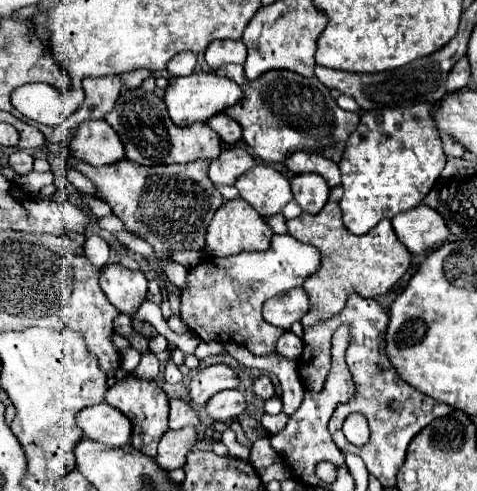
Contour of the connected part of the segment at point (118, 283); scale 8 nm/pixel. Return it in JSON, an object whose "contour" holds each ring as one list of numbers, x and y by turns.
{"contour":[[110,265,102,269,100,287,108,301,124,315,134,315,146,301,148,281,142,271,130,271,122,265]]}

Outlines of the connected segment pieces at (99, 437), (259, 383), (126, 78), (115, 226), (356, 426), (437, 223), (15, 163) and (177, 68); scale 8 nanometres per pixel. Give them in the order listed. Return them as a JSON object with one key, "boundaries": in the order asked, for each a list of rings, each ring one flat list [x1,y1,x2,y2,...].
{"boundaries":[[[108,403,82,409,76,415,76,423,84,431,86,439,108,447,122,447,128,443,128,435,132,435,132,425,128,419,124,419,124,415,120,415,114,407,108,407]],[[266,375,256,377,252,389,254,389,262,399,270,399,270,397,274,395,274,385,272,385,272,381,270,381]],[[140,69,140,71,132,71,132,73,128,73,128,75,120,75,120,79,124,81,124,85,126,85,128,89,136,89,136,87,140,87,142,81,144,81,146,77,150,77,150,71,144,71,144,69]],[[108,215,108,217,102,217,98,219,98,225,110,233,116,233,120,229,124,229,124,225,120,223,120,219,116,219,116,215]],[[352,413,346,419,342,427,343,433,348,441,354,445,364,445,368,443,368,421,360,413]],[[418,205,406,213,400,213,392,219,392,227,400,243,410,253,424,253,444,243,448,237,448,227,434,209]],[[16,151,10,155,8,159,10,167,18,173,18,175,28,175,32,171,32,163,34,163,34,157,28,155,26,151]],[[180,53,176,57,172,57,168,61,168,67,166,71,176,77,176,75,190,75,194,71,194,65,196,65,196,55,192,53]]]}

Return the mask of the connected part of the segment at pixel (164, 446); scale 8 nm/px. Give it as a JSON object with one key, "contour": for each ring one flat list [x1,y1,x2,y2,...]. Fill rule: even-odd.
{"contour":[[184,427,184,429,168,429,158,445,158,455,156,461,160,467,172,471,178,467,184,467,186,455,196,443,196,429,194,427]]}

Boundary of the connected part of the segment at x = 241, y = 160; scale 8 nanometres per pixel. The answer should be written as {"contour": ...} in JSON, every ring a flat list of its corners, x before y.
{"contour":[[244,147,224,149,214,161,210,161,210,181,214,185,234,185,236,179,254,165,254,157]]}

